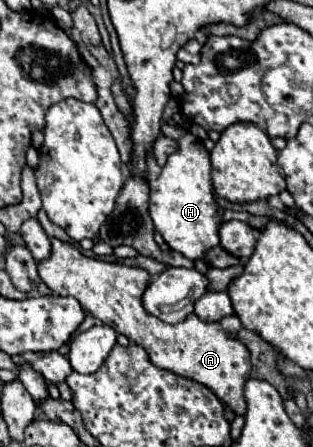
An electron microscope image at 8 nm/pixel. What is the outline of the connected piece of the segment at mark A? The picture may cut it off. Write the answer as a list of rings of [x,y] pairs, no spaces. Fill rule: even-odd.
[[[51,238],[50,241],[50,257],[38,263],[38,275],[52,289],[54,295],[76,297],[86,313],[94,315],[102,323],[110,325],[116,333],[122,333],[130,341],[144,347],[156,367],[206,385],[218,395],[222,403],[234,409],[234,413],[246,413],[242,389],[252,369],[250,351],[246,349],[246,345],[226,335],[220,323],[204,323],[194,313],[176,325],[148,315],[140,299],[150,281],[150,275],[144,269],[92,259],[82,255],[74,243],[56,238]]]

